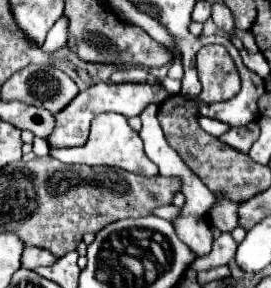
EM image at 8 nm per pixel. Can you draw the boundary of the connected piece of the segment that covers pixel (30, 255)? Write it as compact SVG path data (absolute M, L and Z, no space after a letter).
M26 246L22 252L22 266L30 268L30 270L34 270L38 266L50 266L54 262L56 262L56 258L48 250L42 250L42 248Z

